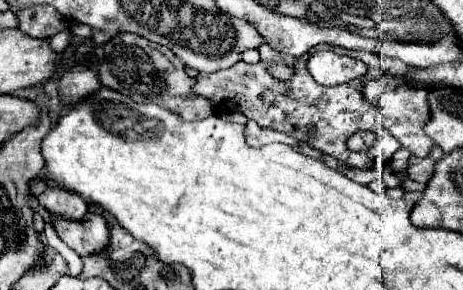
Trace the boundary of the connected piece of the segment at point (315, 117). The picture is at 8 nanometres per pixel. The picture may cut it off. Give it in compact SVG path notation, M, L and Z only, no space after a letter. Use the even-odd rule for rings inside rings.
M262 44L258 50L260 50L260 58L262 58L258 64L238 62L228 70L220 70L214 74L198 74L194 92L212 100L216 106L216 112L218 112L218 108L222 108L222 110L226 110L226 108L236 110L238 108L238 112L242 112L246 118L256 120L260 128L284 132L292 138L306 138L306 140L310 140L312 148L320 150L320 152L324 152L324 154L328 154L328 156L332 156L332 158L336 158L336 160L340 160L352 168L376 170L386 160L390 160L392 154L400 148L400 142L396 142L390 136L390 132L378 124L376 118L380 114L380 108L374 106L372 102L368 102L362 94L362 86L364 86L366 78L358 78L358 80L352 80L348 84L328 88L328 86L316 84L308 72L308 68L306 68L306 64L314 52L332 50L336 54L346 54L350 58L362 60L368 66L368 70L374 72L372 68L376 68L376 60L378 60L374 54L354 52L354 50L346 50L340 46L328 46L328 44L318 44L310 50L310 54L300 56L300 58L276 52L268 44ZM372 60L374 60L374 64L372 64ZM270 64L286 64L286 66L290 64L294 68L294 74L288 80L278 80L278 78L268 74ZM308 126L316 128L316 134L312 138L308 136ZM358 130L374 132L376 140L368 150L352 152L352 150L348 150L346 140L352 134L356 134Z

